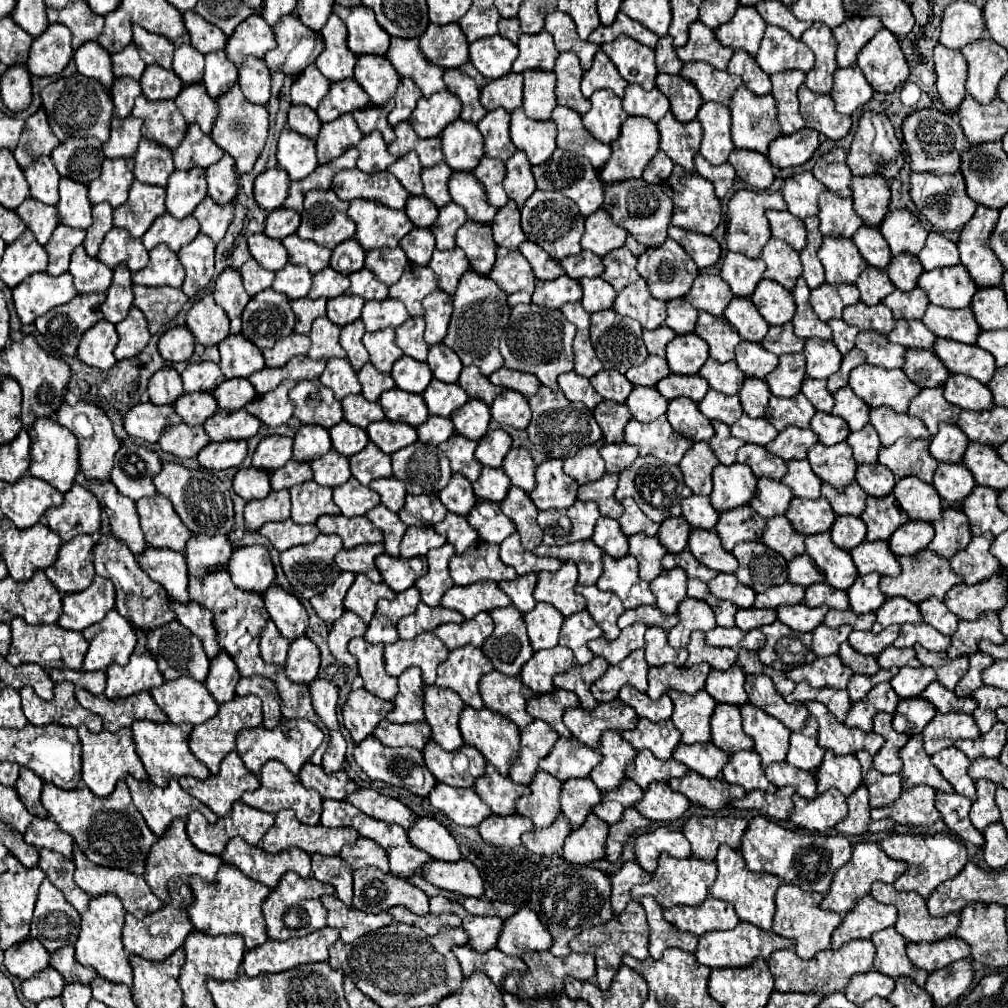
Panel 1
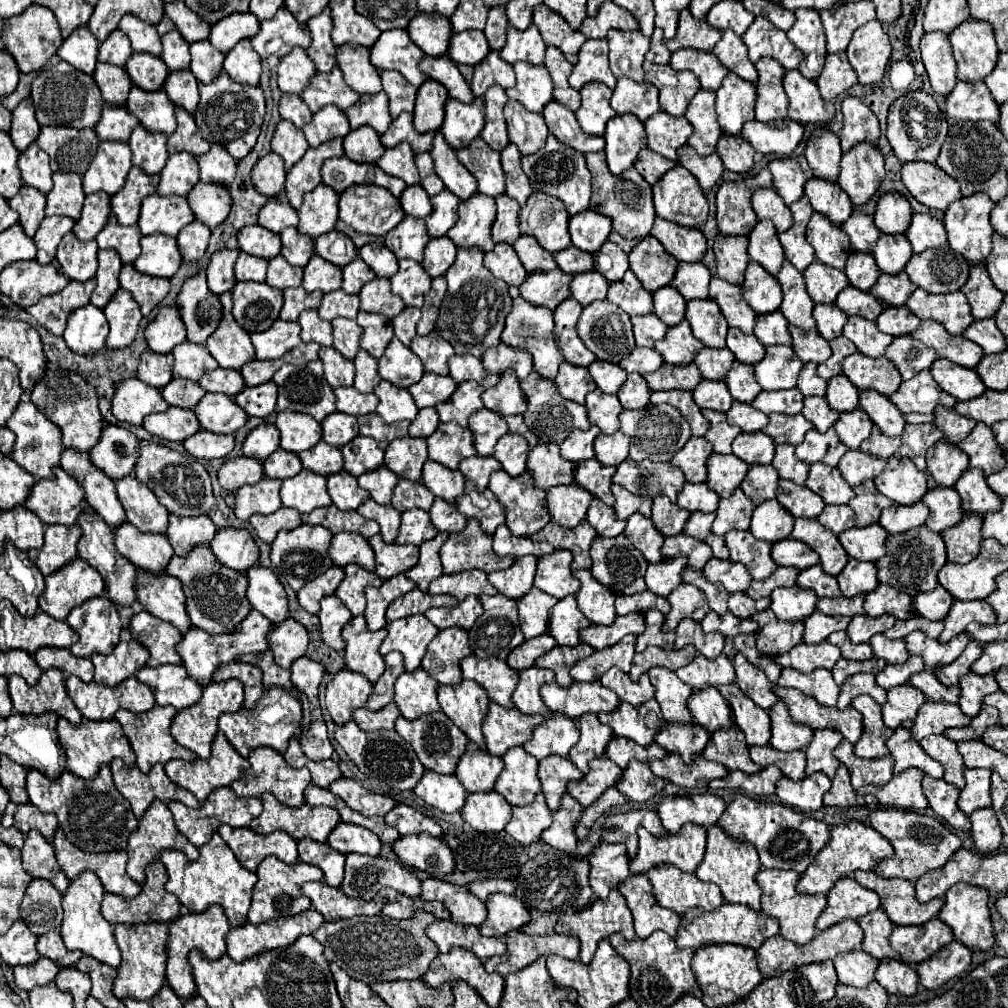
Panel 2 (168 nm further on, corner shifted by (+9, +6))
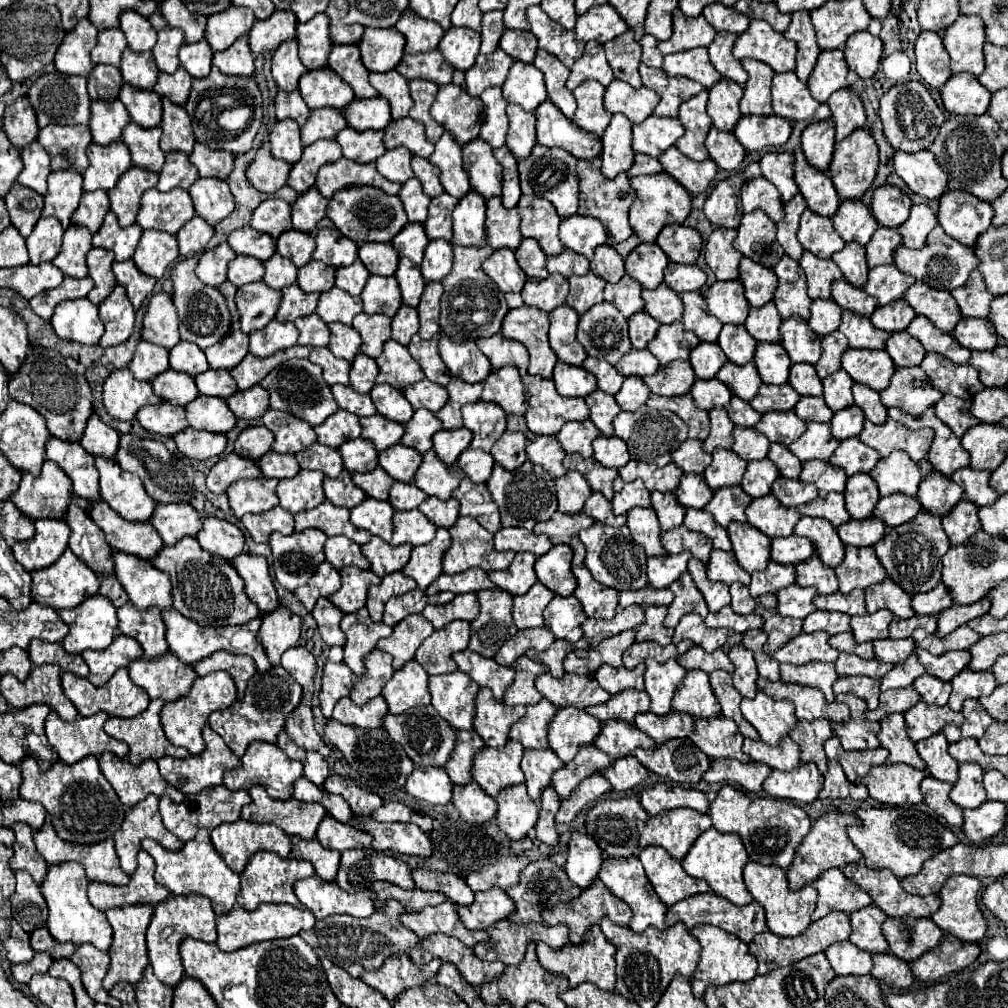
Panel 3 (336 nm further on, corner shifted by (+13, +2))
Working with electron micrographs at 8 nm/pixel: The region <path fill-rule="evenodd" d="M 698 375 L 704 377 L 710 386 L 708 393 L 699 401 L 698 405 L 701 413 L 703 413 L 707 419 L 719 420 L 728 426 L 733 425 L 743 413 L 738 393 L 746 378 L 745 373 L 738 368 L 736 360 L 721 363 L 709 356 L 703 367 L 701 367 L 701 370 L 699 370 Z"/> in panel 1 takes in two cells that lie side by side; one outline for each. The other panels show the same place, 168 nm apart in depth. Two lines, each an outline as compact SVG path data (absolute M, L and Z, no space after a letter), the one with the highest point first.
M709 356L698 375L709 382L711 389L724 395L738 395L745 381L745 373L738 368L736 360L721 363Z
M711 388L698 405L707 419L719 420L728 426L733 425L743 413L738 395L724 395Z

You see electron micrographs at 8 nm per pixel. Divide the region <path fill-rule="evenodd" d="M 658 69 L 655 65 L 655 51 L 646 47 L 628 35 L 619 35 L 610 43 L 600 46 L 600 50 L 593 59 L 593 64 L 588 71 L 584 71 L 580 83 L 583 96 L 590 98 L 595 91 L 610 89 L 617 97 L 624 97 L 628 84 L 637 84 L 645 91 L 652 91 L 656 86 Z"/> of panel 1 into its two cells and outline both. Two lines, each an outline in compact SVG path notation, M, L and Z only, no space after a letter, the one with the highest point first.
M619 35L617 39L600 46L600 51L604 51L613 61L628 84L637 84L645 91L655 88L658 69L654 49L638 43L628 35Z
M599 50L595 54L591 68L583 73L580 89L583 96L587 98L601 89L610 89L617 97L622 98L627 85L627 81L621 77L613 61L604 51Z

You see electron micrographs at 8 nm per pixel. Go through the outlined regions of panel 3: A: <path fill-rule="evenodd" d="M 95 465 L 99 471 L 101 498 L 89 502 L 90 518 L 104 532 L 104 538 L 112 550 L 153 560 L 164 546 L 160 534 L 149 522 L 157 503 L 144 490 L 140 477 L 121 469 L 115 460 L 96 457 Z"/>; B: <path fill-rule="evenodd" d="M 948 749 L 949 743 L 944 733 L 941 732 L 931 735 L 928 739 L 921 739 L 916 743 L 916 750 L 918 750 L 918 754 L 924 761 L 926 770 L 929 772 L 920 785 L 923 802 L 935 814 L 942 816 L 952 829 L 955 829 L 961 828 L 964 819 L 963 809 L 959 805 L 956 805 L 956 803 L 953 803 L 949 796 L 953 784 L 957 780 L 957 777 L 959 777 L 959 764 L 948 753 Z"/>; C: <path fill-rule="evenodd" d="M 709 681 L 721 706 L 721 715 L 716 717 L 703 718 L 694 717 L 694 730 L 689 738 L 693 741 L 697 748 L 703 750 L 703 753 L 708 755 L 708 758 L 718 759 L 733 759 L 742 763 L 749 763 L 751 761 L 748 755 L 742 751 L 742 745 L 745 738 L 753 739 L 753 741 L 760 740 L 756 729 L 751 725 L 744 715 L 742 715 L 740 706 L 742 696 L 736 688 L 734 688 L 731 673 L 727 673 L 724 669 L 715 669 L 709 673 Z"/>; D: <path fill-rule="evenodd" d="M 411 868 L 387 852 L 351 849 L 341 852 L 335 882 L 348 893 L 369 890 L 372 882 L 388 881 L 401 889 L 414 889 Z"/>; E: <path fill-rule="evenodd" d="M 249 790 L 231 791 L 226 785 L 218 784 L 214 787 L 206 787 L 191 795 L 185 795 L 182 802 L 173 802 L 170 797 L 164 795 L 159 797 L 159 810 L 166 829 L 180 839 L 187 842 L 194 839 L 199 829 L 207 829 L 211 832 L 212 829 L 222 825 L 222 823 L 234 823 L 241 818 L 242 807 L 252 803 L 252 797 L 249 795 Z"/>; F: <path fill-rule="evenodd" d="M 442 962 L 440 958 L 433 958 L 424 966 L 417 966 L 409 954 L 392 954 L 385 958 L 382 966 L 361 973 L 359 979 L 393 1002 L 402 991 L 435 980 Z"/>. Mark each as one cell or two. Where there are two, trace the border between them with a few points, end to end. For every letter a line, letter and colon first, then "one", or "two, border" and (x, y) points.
A: two, border (100, 499), (104, 500), (128, 520), (148, 521)
B: two, border (928, 774), (940, 779), (952, 784)
C: two, border (721, 715), (731, 718), (736, 723), (739, 732), (745, 737)
D: one
E: one
F: one

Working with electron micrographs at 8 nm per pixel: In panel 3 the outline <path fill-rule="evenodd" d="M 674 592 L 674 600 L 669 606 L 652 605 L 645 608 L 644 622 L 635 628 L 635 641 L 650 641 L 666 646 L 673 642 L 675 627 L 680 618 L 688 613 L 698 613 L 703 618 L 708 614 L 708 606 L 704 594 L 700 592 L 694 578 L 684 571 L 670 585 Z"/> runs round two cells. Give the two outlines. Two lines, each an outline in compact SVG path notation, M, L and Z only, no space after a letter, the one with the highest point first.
M684 571L680 577L676 578L669 589L674 592L675 596L672 604L668 606L664 626L668 626L668 628L677 627L680 618L688 613L698 613L703 618L708 614L709 610L704 594L700 592L694 578L688 571Z
M652 605L645 608L644 622L635 628L635 641L650 641L666 646L673 642L675 628L664 626L664 618L667 615L668 606Z

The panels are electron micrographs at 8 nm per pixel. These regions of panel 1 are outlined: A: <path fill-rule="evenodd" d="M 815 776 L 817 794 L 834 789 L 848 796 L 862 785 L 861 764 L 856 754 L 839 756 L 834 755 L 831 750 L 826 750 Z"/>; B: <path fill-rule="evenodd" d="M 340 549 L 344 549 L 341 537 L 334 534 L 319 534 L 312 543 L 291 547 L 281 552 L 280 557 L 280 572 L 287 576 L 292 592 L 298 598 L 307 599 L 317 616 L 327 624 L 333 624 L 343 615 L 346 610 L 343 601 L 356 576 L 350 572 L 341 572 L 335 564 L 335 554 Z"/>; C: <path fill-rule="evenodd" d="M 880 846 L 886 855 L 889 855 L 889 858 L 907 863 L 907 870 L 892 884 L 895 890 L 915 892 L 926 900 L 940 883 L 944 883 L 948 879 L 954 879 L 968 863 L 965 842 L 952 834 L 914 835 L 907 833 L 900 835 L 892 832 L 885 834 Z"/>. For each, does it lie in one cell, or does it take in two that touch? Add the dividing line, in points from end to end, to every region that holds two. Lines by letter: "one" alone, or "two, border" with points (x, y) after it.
A: one
B: two, border (342, 572), (322, 591), (308, 600)
C: one

